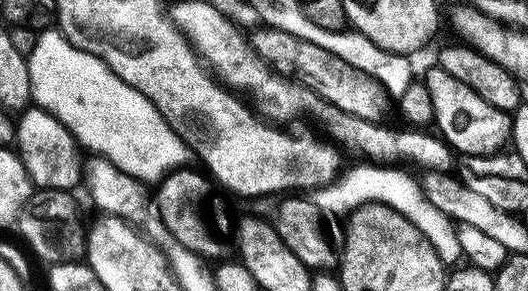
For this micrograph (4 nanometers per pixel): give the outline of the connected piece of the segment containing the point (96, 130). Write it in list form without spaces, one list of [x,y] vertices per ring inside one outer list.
[[[49,29],[37,34],[36,49],[28,55],[28,68],[32,103],[66,123],[85,148],[90,147],[99,158],[108,159],[122,169],[122,173],[132,174],[141,183],[152,185],[168,172],[183,168],[187,164],[184,162],[190,159],[187,145],[170,129],[155,105],[142,97],[138,89],[126,85],[126,81],[122,81],[122,77],[118,77],[118,73],[110,70],[98,57],[75,47],[59,30]]]

